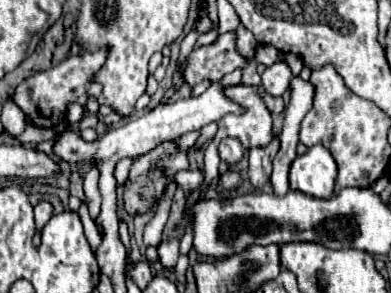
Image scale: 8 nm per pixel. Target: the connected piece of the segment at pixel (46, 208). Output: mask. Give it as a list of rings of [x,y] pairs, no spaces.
[[[42,199],[42,201],[34,207],[34,219],[36,219],[38,229],[52,217],[52,213],[54,213],[54,207],[52,207],[52,203],[46,201],[46,199]]]

